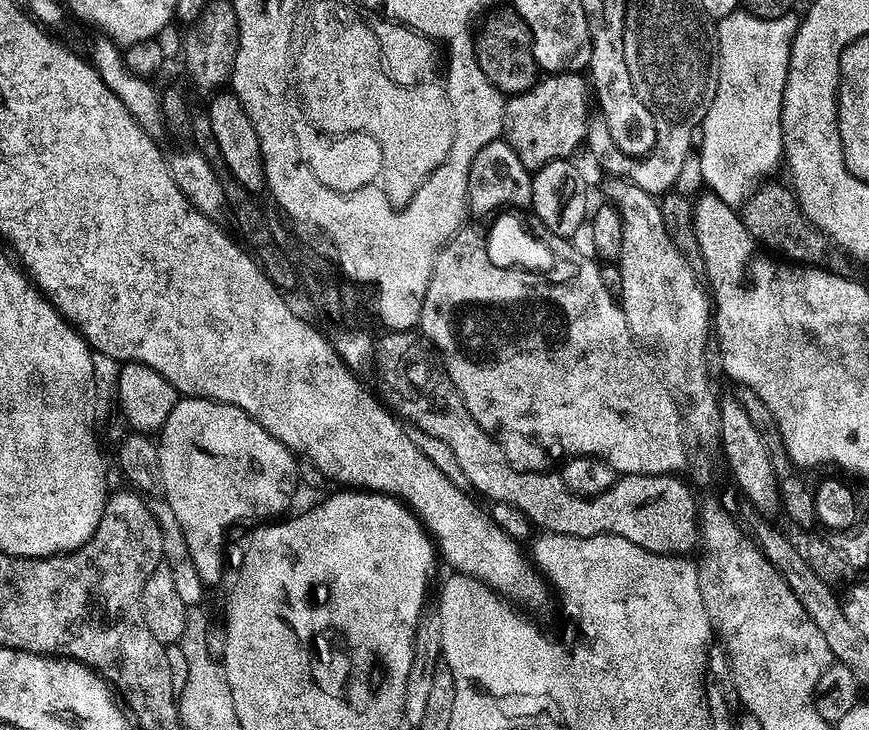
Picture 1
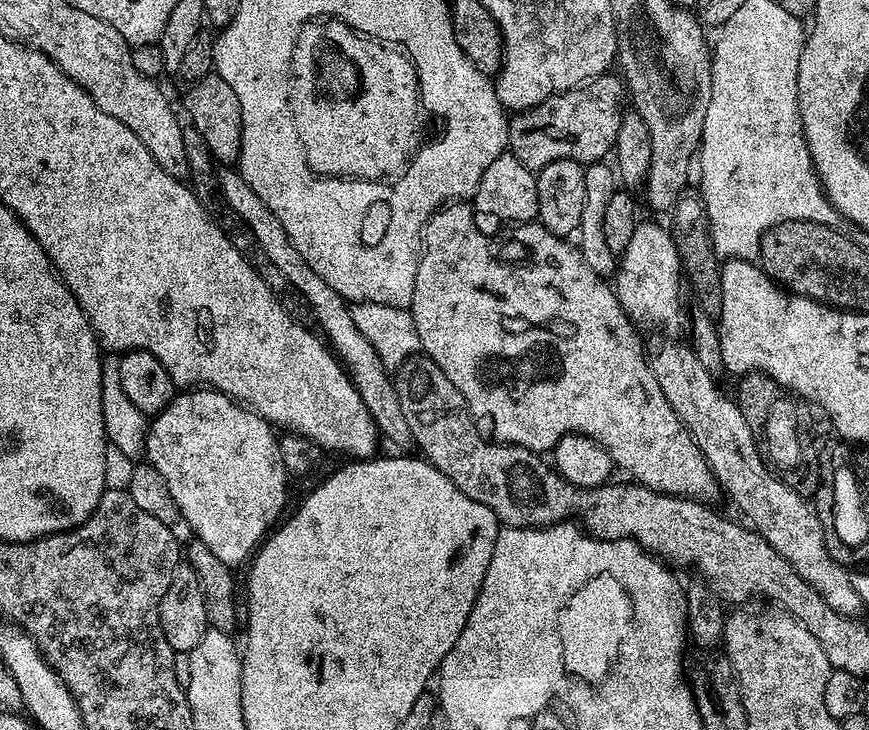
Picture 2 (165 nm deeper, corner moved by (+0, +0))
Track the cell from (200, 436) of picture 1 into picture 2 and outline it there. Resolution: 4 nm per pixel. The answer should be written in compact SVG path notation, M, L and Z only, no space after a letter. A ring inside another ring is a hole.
M184 390L173 396L172 401L158 415L151 417L148 425L148 437L144 443L144 456L147 463L152 464L154 470L158 470L158 474L162 474L162 478L166 478L166 486L170 486L170 498L174 498L174 502L178 502L178 510L192 528L195 539L206 542L206 546L210 546L210 551L217 558L222 558L222 562L226 562L229 566L237 566L236 564L242 563L244 559L247 561L257 551L258 545L265 539L269 529L285 515L284 503L288 500L290 474L282 462L280 441L273 425L261 418L258 413L253 412L252 409L244 407L243 404L233 400L230 396L225 396L222 392L215 390Z

